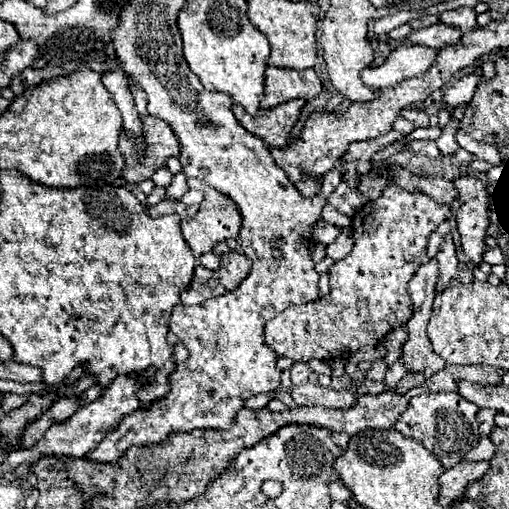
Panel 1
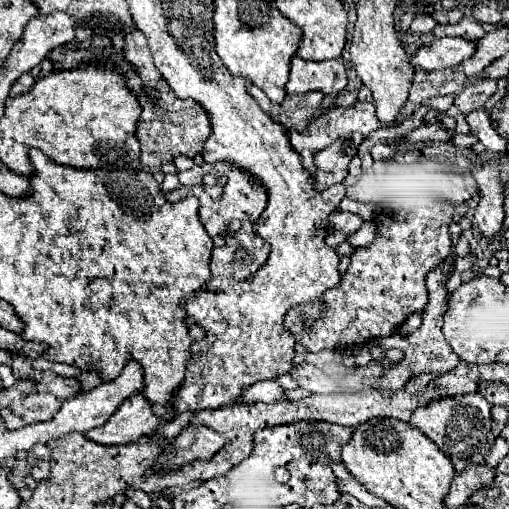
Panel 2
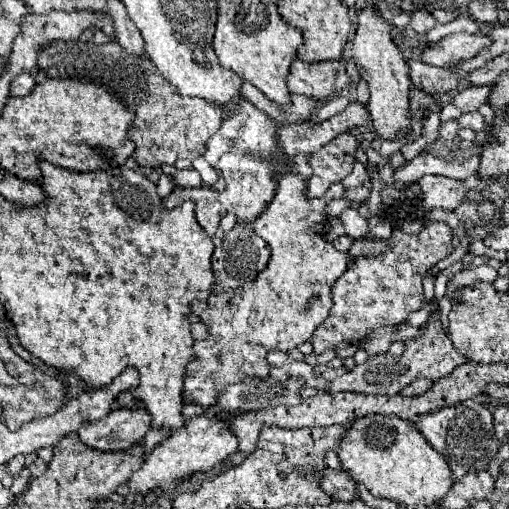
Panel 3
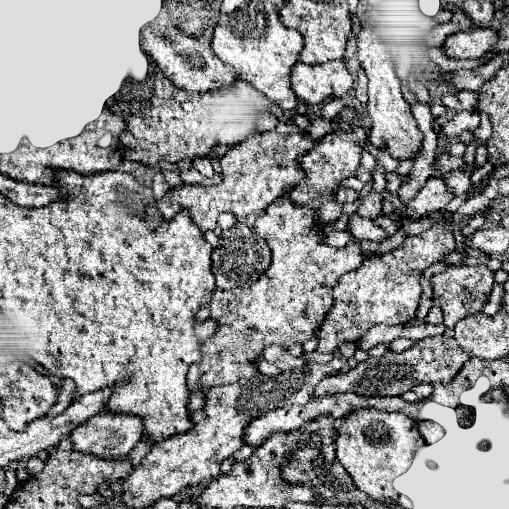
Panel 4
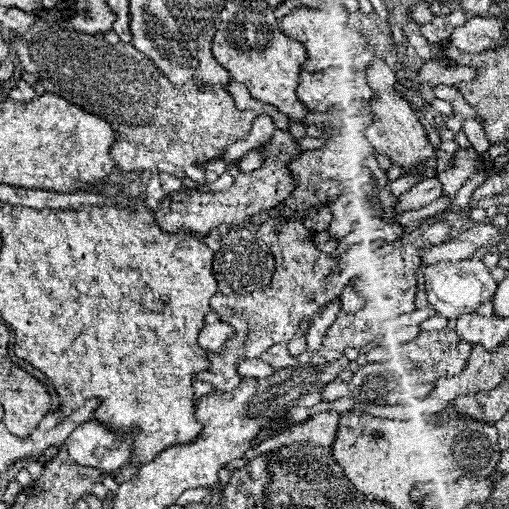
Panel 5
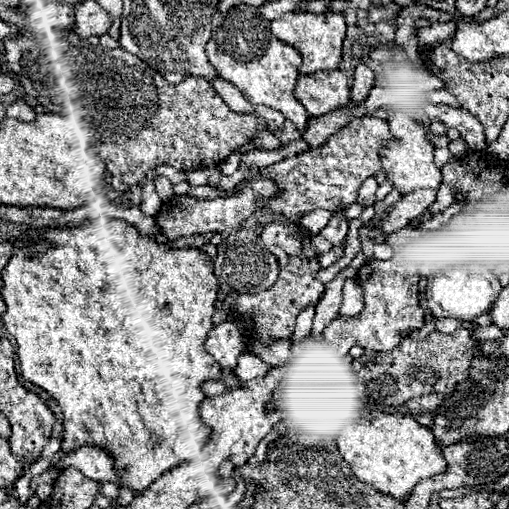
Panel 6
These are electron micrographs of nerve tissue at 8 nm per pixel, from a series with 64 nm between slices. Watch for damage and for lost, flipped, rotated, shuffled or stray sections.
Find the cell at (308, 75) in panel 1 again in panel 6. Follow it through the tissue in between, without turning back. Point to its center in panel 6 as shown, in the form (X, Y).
(324, 92)

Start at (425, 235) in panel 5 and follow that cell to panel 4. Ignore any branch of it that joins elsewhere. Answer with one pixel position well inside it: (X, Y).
(387, 290)

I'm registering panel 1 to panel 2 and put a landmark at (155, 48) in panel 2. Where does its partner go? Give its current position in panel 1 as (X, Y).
(127, 67)

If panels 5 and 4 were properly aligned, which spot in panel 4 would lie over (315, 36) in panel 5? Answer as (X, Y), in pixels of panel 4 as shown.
(313, 31)

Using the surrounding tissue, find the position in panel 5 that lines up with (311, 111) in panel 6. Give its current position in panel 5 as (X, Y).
(316, 111)

